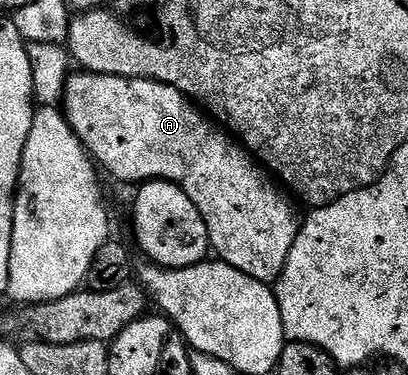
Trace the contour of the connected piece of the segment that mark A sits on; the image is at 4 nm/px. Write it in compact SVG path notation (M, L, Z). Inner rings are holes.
M84 70L76 74L70 75L65 83L63 111L73 133L81 139L81 145L94 161L102 169L105 167L115 179L132 186L150 180L168 180L170 184L178 184L187 198L195 202L199 214L203 214L212 251L218 252L216 255L222 261L251 278L276 282L291 254L291 246L295 246L299 216L293 213L292 206L285 201L286 193L270 179L266 169L228 131L218 127L179 90L158 80L128 80L122 76Z

